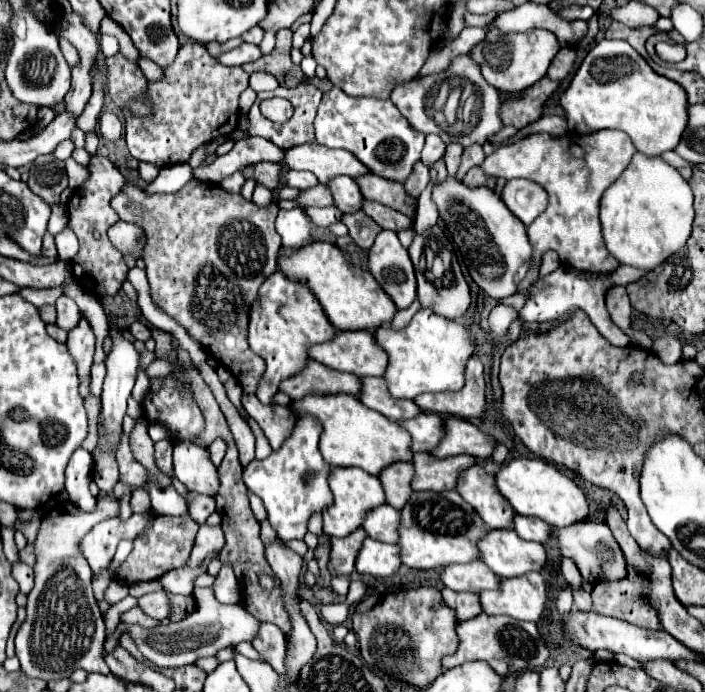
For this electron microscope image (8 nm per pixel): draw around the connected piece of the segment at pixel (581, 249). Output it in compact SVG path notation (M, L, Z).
M600 130L596 134L578 136L568 132L564 138L550 138L548 134L532 134L514 144L500 146L490 154L482 168L496 178L526 178L540 184L548 196L548 208L526 226L528 240L532 244L532 268L528 276L518 284L516 294L524 294L536 280L542 264L542 256L548 250L558 252L560 262L568 268L592 274L610 274L620 266L616 258L606 250L602 228L598 220L598 204L604 190L624 172L636 148L632 140L620 130Z

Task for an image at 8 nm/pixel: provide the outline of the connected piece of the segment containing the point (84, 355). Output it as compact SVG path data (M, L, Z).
M82 316L78 326L68 332L66 346L78 364L80 394L84 398L90 396L90 366L92 366L92 356L94 356L94 344L96 344L96 336L90 328L90 322Z

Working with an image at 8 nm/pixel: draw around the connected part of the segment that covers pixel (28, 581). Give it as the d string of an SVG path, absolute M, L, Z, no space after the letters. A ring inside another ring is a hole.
M18 562L12 566L12 574L14 574L16 582L20 584L20 592L28 594L34 586L34 570L30 566L26 566L24 562Z

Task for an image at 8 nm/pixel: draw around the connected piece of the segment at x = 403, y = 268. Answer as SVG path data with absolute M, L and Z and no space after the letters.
M382 230L368 252L368 270L394 300L398 308L408 308L416 298L416 276L408 250L394 232Z

